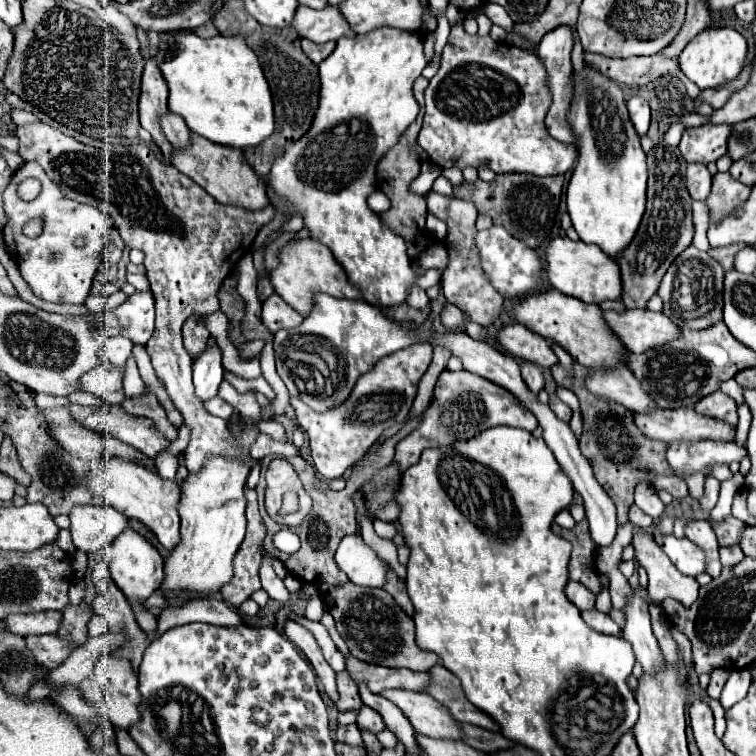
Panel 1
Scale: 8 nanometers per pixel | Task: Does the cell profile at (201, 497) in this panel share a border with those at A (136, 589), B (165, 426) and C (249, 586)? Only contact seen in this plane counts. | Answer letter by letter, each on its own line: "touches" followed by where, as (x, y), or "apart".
A: touches (164, 577)
B: apart
C: touches (241, 542)

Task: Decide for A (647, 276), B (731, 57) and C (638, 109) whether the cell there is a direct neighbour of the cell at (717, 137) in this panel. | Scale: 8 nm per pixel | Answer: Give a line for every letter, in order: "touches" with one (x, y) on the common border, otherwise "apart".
A: touches (682, 155)
B: apart
C: apart

